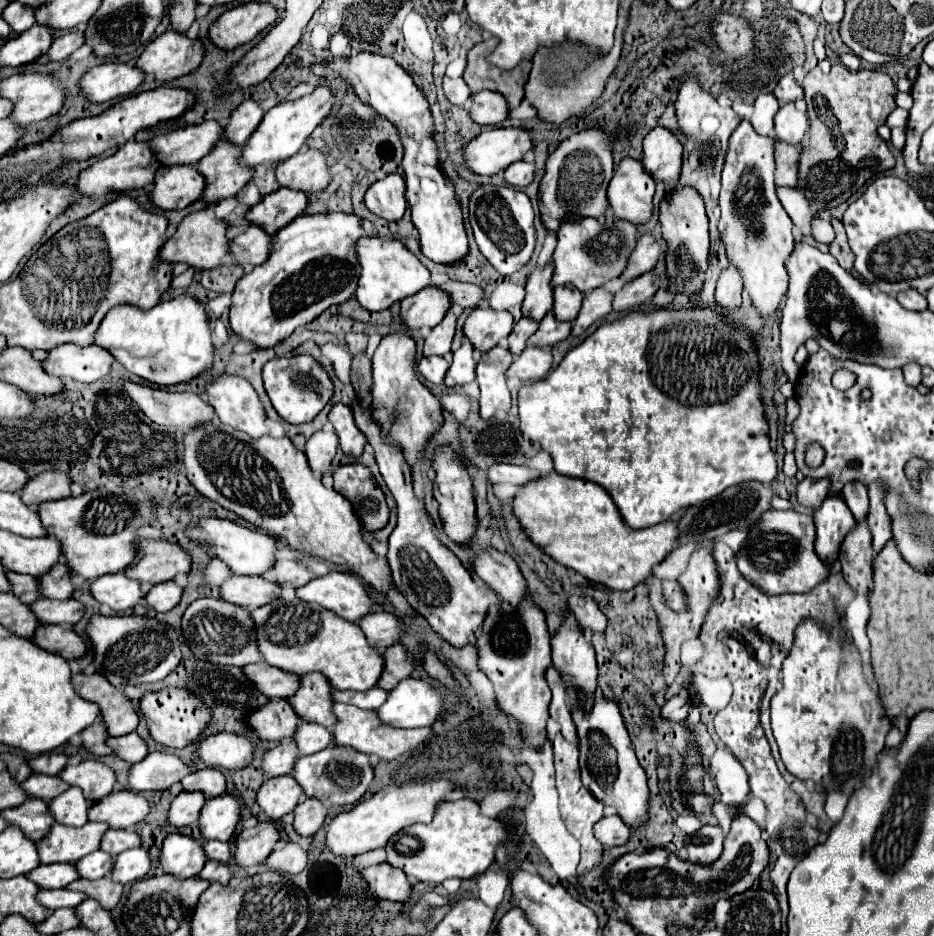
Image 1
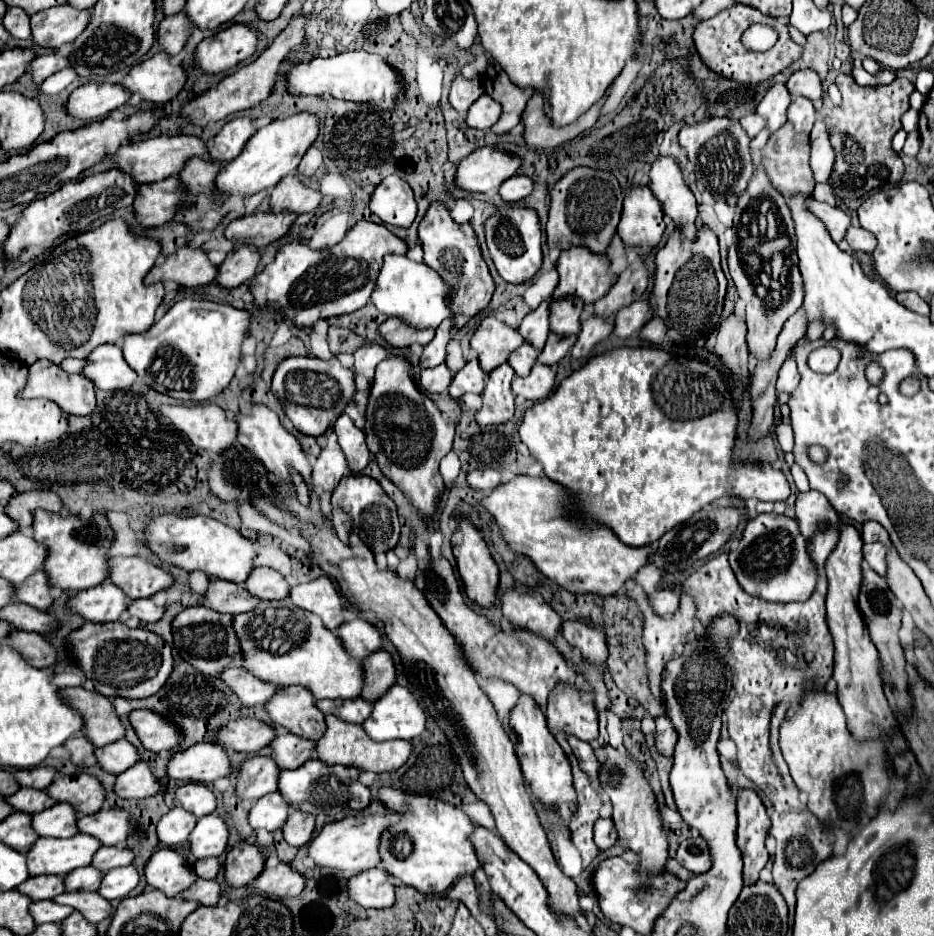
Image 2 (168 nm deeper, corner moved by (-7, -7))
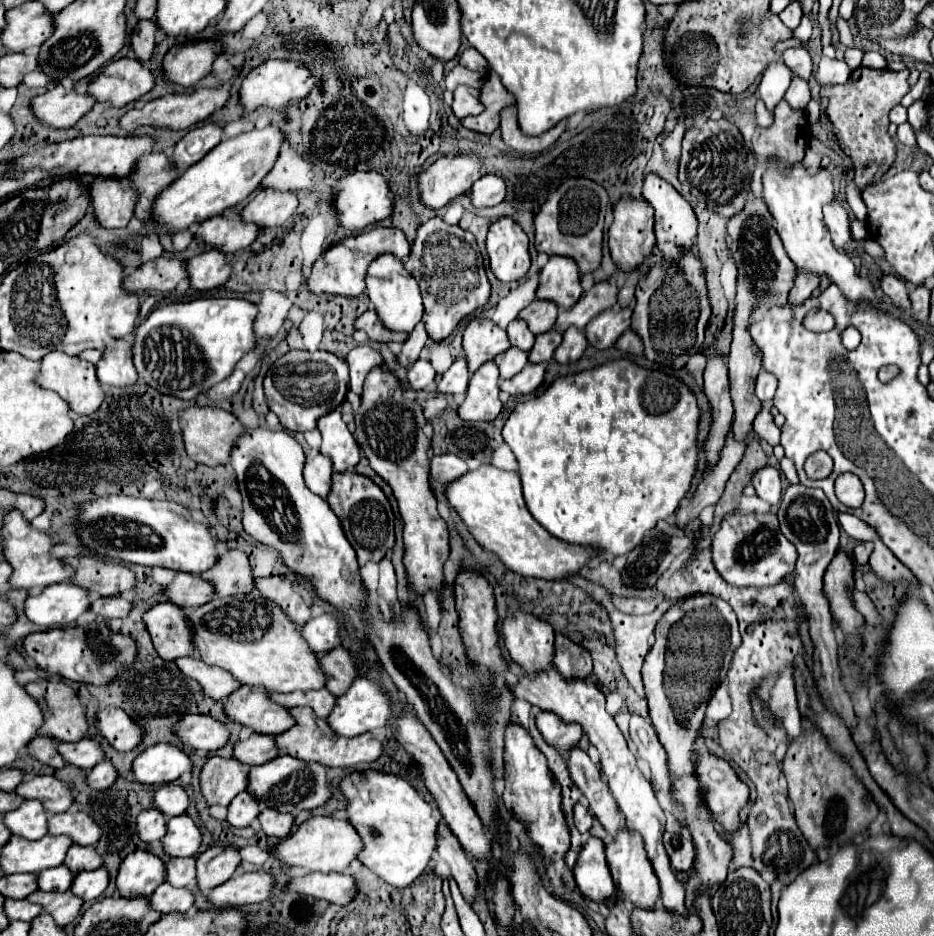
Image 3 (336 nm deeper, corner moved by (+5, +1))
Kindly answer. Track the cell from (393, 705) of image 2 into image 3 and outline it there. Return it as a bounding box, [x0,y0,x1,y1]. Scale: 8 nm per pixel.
[327,677,389,737]

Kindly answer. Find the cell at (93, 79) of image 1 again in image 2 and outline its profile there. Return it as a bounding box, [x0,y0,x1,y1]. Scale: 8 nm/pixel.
[67,81,131,121]

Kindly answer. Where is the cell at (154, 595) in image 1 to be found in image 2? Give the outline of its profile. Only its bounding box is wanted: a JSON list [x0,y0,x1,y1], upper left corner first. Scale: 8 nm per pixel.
[129,597,165,623]

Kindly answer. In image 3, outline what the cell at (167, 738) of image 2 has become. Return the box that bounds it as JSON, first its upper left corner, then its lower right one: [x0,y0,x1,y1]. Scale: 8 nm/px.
[95,707,141,751]

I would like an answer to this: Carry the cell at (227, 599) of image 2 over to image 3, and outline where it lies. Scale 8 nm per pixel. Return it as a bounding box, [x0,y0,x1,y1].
[163,573,213,607]

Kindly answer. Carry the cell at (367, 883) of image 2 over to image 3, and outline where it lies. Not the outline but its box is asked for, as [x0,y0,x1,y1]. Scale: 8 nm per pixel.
[287,873,353,905]

